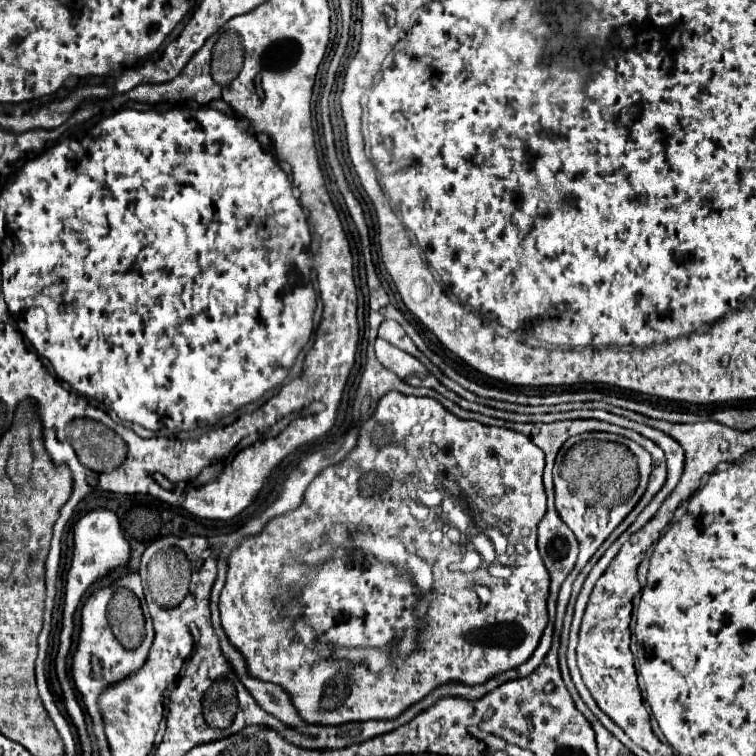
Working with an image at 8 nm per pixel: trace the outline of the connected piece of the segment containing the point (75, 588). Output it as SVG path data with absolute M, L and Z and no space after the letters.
M92 509L88 511L76 525L74 525L74 555L72 555L72 565L66 575L66 597L64 597L64 607L62 613L62 629L59 635L59 649L56 651L56 667L67 668L66 657L72 643L72 633L74 628L74 611L86 593L86 589L102 575L108 571L126 565L130 557L130 547L128 541L120 533L120 521L114 511L110 509Z

